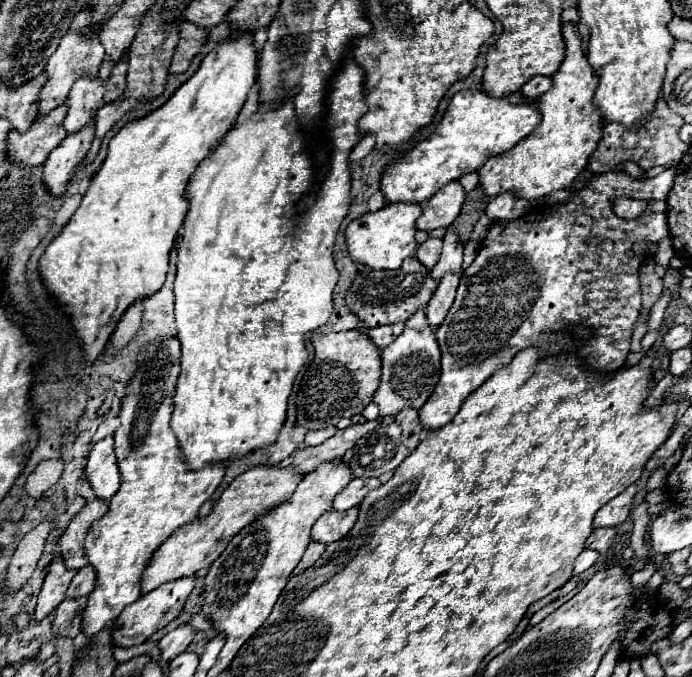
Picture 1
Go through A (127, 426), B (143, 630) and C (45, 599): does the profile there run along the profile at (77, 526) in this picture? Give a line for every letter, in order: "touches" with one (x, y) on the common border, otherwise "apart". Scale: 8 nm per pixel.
A: touches (88, 530)
B: apart
C: touches (64, 562)

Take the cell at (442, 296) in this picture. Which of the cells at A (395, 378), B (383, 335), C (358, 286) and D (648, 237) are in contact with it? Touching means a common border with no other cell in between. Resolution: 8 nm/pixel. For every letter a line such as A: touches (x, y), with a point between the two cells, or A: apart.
A: touches (427, 321)
B: apart
C: touches (432, 294)
D: touches (451, 305)

